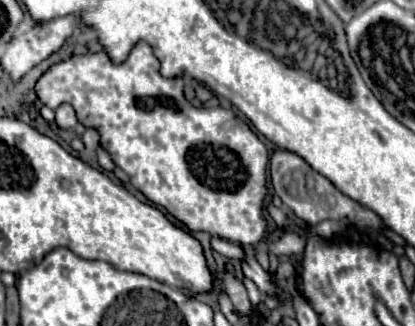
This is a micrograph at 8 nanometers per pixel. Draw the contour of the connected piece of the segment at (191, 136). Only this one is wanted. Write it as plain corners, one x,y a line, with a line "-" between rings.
140,40
120,64
114,64
104,50
74,54
52,64
36,80
34,92
38,100
52,110
62,102
68,102
76,110
80,124
98,130
100,146
110,154
114,164
128,174
132,186
152,204
180,220
190,232
206,230
210,236
220,236
242,246
254,246
266,234
262,204
266,196
268,150
264,142
232,110
192,106
182,96
182,78
164,78
160,74
158,58
144,40

